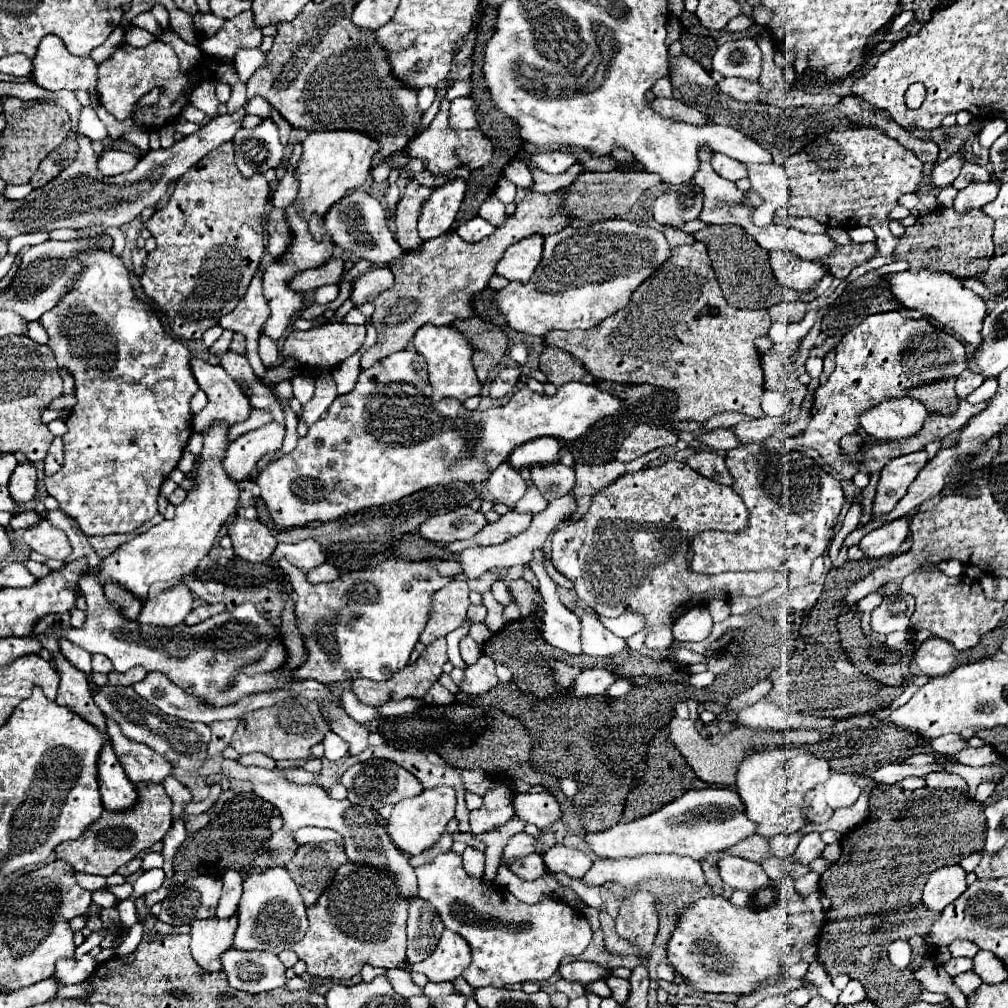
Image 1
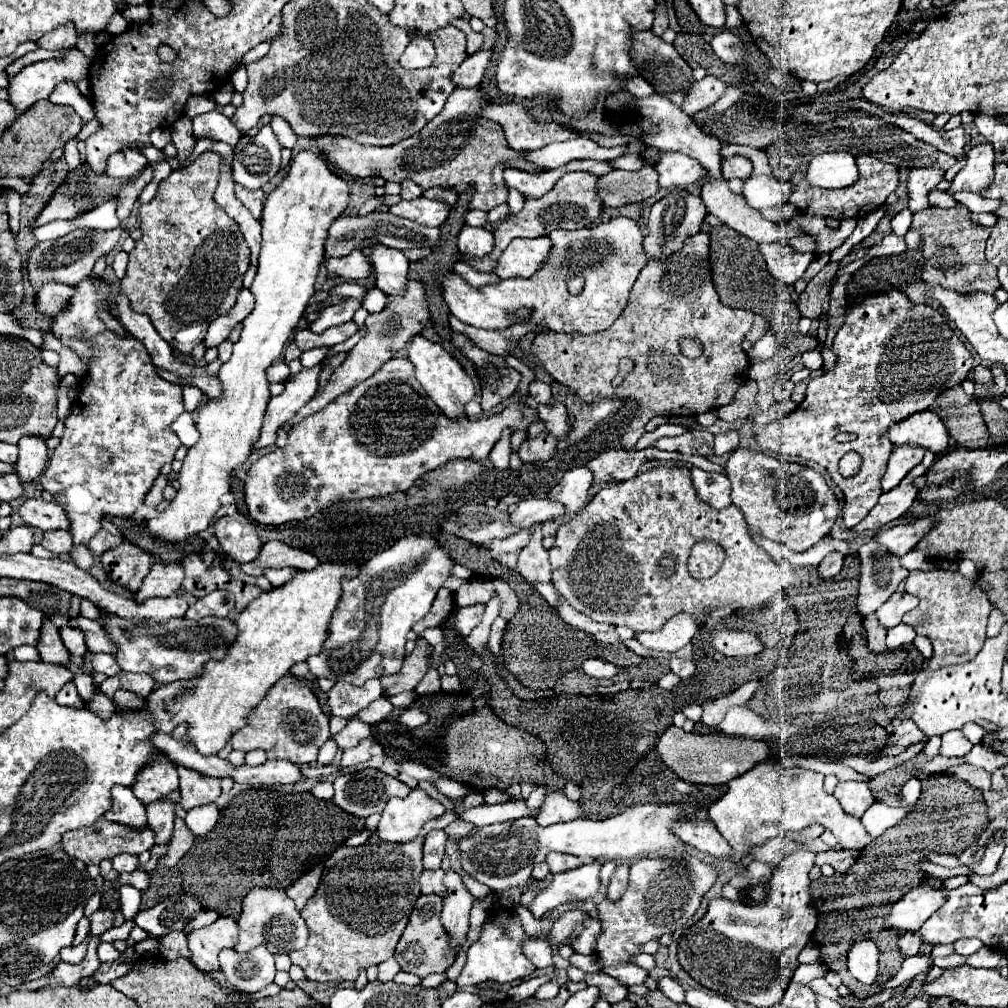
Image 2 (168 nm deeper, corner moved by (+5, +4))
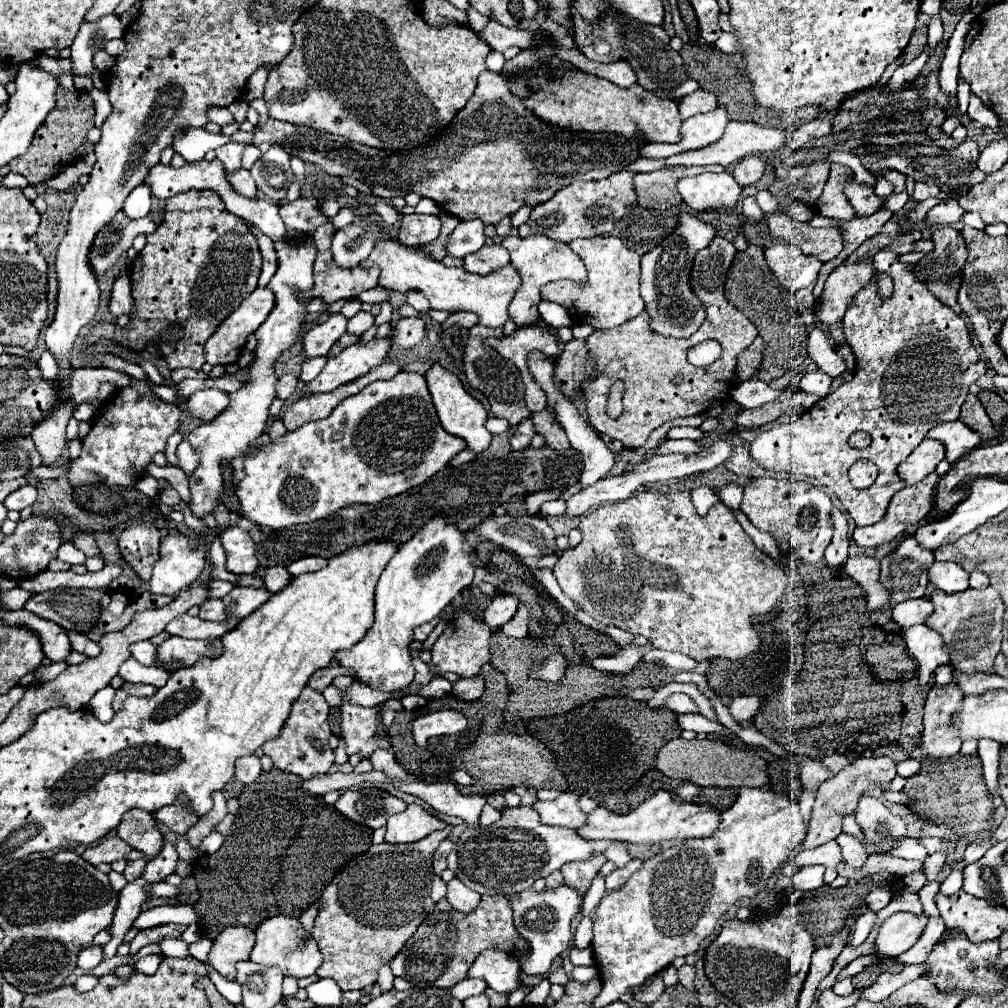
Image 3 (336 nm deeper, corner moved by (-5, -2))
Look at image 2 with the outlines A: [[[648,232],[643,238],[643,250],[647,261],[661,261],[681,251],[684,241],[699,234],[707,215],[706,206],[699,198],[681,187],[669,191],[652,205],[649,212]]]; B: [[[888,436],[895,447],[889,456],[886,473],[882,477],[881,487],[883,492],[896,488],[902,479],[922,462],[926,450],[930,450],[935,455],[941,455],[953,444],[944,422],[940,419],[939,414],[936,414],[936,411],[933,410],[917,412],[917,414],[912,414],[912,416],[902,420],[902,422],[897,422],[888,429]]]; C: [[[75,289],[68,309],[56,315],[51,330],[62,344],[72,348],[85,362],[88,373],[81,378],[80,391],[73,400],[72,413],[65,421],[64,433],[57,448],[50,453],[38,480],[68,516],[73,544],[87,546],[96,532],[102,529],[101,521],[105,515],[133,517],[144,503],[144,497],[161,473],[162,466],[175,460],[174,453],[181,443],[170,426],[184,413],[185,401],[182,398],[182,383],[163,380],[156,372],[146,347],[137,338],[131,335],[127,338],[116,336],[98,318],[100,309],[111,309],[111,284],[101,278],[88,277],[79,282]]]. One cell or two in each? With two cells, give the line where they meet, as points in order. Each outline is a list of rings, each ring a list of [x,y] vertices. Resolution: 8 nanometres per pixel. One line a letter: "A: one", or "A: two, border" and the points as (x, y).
A: one
B: two, border (895, 447), (905, 444), (916, 444), (926, 449)
C: one

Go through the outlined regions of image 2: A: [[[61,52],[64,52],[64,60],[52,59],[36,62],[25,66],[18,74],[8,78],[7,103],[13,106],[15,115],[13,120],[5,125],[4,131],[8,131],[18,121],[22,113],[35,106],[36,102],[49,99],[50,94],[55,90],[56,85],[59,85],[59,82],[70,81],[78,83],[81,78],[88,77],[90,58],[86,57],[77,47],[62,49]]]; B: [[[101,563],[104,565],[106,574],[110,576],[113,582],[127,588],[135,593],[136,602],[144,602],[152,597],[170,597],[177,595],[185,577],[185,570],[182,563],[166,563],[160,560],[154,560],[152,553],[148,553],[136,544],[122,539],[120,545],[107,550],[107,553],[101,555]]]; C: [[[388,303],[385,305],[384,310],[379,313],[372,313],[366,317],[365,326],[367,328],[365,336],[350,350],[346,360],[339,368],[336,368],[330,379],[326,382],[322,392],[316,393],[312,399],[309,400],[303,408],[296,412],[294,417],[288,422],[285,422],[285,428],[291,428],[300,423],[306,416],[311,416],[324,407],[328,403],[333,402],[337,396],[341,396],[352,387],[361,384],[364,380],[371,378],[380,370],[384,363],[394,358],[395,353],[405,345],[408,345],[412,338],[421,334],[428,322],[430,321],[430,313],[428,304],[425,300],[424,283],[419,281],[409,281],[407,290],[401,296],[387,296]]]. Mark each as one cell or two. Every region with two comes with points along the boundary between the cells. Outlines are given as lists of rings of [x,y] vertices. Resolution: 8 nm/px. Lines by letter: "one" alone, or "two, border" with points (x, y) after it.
A: one
B: two, border (154, 560), (144, 577), (135, 593)
C: one

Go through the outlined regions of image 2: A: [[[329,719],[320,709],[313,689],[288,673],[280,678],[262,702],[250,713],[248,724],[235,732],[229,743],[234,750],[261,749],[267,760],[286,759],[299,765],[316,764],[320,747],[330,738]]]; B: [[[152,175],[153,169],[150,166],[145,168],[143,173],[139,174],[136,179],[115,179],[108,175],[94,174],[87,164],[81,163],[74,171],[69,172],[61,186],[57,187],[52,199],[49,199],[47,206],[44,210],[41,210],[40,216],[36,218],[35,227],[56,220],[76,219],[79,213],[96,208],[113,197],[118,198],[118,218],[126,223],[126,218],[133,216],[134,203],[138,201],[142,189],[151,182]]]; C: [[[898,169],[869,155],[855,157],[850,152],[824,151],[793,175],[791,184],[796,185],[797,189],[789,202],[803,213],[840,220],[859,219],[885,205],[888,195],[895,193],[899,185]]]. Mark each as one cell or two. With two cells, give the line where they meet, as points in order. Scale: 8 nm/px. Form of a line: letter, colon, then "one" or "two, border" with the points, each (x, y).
A: one
B: one
C: two, border (856, 157), (859, 177), (851, 185), (836, 189), (811, 185), (804, 178), (805, 167)

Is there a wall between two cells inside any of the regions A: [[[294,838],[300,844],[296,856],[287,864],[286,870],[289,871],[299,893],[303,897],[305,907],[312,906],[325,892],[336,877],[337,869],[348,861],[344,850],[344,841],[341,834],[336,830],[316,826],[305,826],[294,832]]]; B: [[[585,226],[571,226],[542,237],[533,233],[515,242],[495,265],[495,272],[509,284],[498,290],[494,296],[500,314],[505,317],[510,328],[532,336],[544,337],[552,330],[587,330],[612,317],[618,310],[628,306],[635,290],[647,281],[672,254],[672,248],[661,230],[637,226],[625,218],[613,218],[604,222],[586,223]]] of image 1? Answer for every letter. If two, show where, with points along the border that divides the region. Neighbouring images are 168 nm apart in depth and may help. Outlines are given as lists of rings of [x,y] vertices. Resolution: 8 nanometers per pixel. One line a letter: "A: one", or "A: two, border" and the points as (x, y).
A: two, border (300, 845), (307, 842), (334, 840), (343, 847)
B: two, border (543, 237), (541, 257), (530, 278), (525, 282), (518, 280), (509, 281)

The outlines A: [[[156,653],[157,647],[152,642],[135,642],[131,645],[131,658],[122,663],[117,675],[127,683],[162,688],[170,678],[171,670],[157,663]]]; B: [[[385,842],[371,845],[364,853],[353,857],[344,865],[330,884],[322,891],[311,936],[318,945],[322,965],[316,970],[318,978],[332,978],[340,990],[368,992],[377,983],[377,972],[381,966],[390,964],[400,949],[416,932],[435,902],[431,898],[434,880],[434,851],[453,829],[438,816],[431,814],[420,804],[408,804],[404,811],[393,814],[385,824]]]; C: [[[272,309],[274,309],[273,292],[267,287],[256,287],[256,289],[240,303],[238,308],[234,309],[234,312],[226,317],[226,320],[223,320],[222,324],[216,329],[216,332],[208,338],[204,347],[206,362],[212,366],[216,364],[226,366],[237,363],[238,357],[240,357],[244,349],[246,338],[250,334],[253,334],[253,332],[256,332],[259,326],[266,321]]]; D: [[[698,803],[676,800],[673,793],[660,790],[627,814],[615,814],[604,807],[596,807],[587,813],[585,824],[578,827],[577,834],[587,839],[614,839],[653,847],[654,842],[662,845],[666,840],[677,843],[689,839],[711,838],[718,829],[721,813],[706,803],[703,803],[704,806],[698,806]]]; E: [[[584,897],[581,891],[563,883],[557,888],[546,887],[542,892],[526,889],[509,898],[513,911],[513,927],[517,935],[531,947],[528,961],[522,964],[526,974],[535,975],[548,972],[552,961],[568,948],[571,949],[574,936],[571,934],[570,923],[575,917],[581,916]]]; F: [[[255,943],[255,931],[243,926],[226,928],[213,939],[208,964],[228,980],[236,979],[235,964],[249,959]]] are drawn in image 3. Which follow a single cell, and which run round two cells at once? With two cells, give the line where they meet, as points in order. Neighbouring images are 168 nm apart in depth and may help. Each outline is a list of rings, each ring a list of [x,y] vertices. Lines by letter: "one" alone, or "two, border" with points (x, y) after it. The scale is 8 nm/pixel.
A: two, border (131, 658), (133, 657), (142, 664), (157, 664)
B: two, border (447, 825), (430, 832), (417, 841), (385, 842)
C: one
D: one
E: one
F: one

